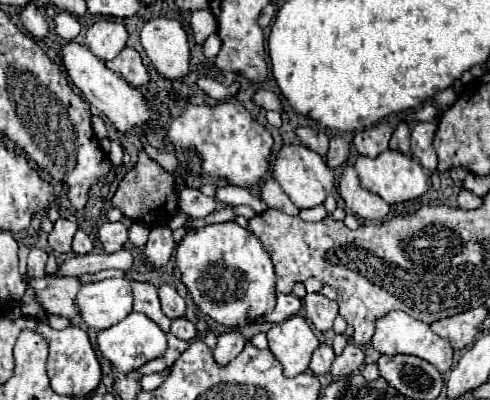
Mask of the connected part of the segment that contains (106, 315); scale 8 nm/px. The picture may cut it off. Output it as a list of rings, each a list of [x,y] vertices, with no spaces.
[[[109,277],[95,283],[85,283],[75,297],[79,315],[87,327],[107,329],[125,319],[133,307],[129,279]]]

